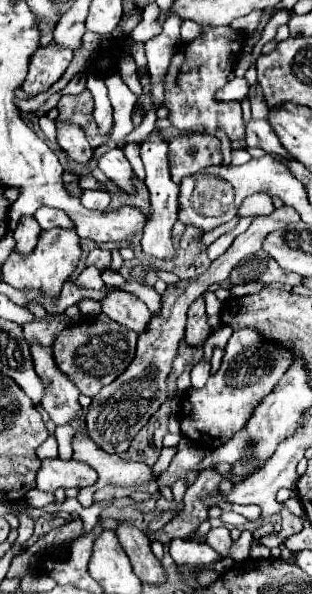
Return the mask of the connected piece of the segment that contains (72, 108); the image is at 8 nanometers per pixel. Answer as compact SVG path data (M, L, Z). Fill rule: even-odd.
M81 92L77 96L61 96L57 110L59 110L57 120L83 128L87 142L93 148L97 148L99 144L105 142L105 138L101 134L97 134L97 130L95 130L97 126L93 120L93 96L91 96L91 92Z

